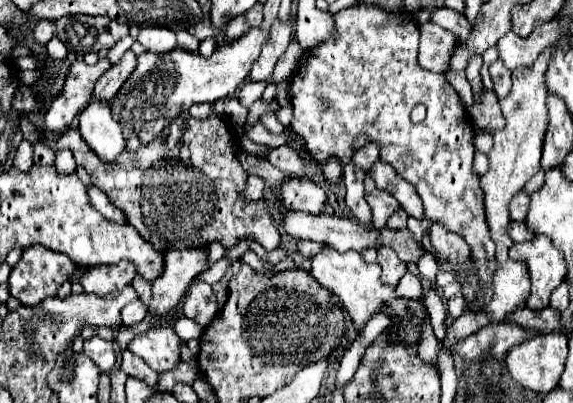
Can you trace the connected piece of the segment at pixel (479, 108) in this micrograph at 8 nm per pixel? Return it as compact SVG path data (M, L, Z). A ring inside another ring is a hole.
M484 91L484 101L480 105L474 103L468 113L478 121L482 131L492 133L504 125L504 119L502 119L502 113L498 107L498 99L492 91Z

